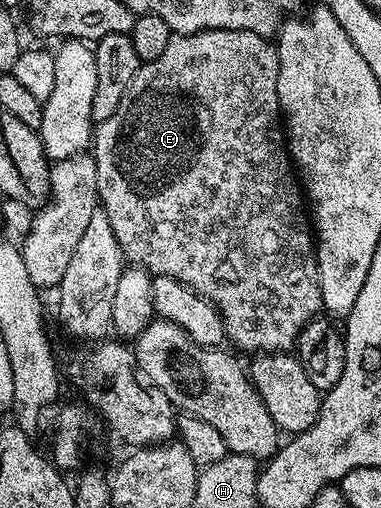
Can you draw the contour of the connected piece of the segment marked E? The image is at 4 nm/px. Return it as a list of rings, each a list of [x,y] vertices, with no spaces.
[[[210,28],[204,32],[194,32],[188,36],[172,35],[169,46],[161,53],[161,58],[153,58],[148,64],[140,63],[133,82],[129,82],[129,90],[121,98],[121,106],[110,118],[98,121],[93,132],[93,155],[97,166],[97,200],[101,205],[101,211],[109,218],[109,226],[113,226],[113,234],[117,234],[117,242],[123,251],[124,261],[128,265],[145,268],[152,276],[172,276],[177,278],[186,288],[192,288],[199,296],[204,296],[215,305],[215,309],[223,319],[223,330],[228,341],[232,340],[239,348],[244,348],[250,354],[262,354],[264,352],[290,353],[296,347],[301,330],[307,323],[316,319],[323,312],[323,299],[321,298],[321,286],[317,274],[317,262],[315,261],[315,242],[313,239],[313,224],[309,219],[308,209],[305,207],[305,193],[301,187],[301,181],[293,167],[291,153],[285,143],[285,124],[279,111],[279,99],[277,98],[277,74],[279,73],[279,49],[268,37],[261,34],[253,34],[253,30],[229,30],[228,28]]]

